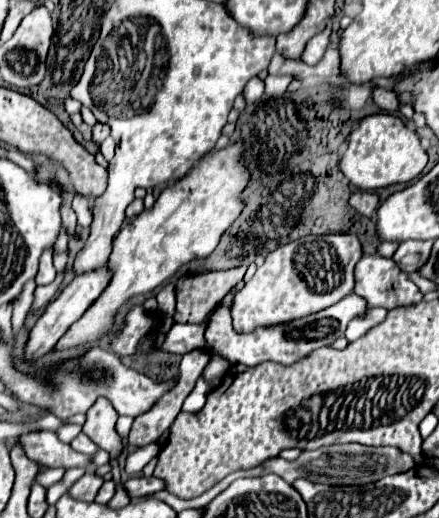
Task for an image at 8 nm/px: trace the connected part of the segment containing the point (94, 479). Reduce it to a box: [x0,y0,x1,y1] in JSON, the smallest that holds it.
[69,472,103,502]

